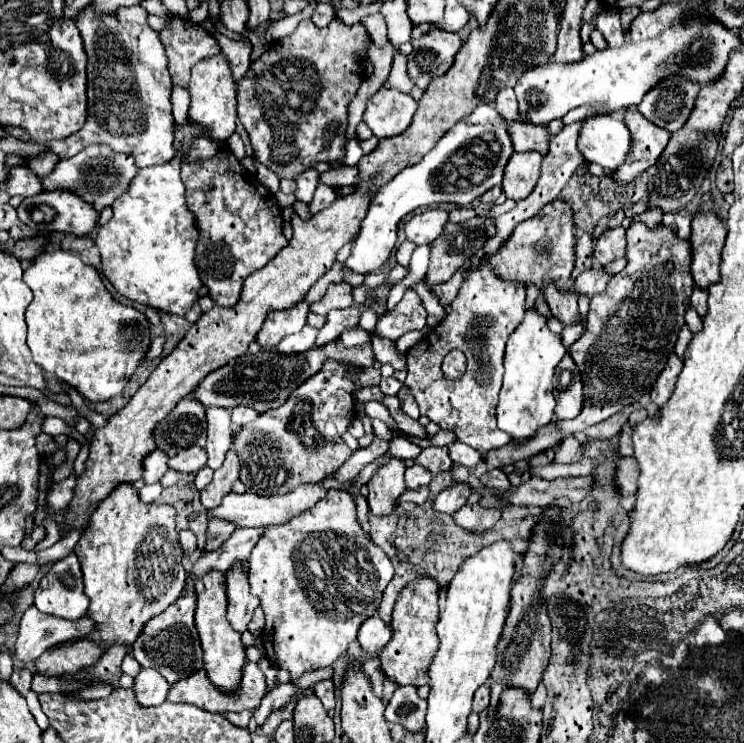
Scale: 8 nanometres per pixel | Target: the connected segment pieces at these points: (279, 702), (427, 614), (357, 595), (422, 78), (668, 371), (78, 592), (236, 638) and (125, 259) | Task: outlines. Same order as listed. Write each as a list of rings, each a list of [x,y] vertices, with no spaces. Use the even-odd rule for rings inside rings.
[[[281,684],[277,688],[273,688],[261,702],[261,706],[253,712],[257,726],[261,726],[261,722],[265,722],[265,718],[275,710],[281,708],[287,702],[297,702],[301,696],[315,696],[313,688],[299,688],[295,684]]]
[[[423,578],[421,582],[411,582],[401,592],[401,598],[395,604],[393,622],[391,622],[393,638],[391,638],[389,646],[385,646],[385,650],[381,650],[379,660],[381,660],[381,670],[385,672],[385,676],[391,678],[399,686],[421,688],[421,686],[429,684],[427,668],[439,646],[439,638],[435,632],[437,612],[439,612],[437,598],[439,598],[437,582]]]
[[[327,490],[327,496],[323,500],[319,500],[313,508],[305,510],[303,514],[295,516],[291,522],[287,524],[281,524],[281,526],[267,526],[267,532],[261,536],[261,540],[257,542],[257,546],[253,548],[251,552],[251,558],[249,558],[249,586],[251,586],[251,592],[261,600],[261,608],[265,612],[265,628],[263,628],[263,634],[261,634],[261,640],[263,640],[263,646],[267,650],[267,658],[277,666],[277,668],[285,668],[289,674],[291,674],[291,680],[299,680],[305,672],[311,672],[311,670],[319,670],[319,668],[325,668],[325,666],[331,666],[333,662],[339,660],[341,654],[347,652],[349,644],[357,638],[357,632],[361,628],[361,624],[375,616],[377,614],[377,608],[381,604],[381,598],[383,598],[383,592],[389,584],[389,580],[393,578],[393,564],[389,560],[389,556],[379,548],[375,546],[367,534],[361,530],[359,522],[357,522],[357,516],[355,516],[355,500],[349,492],[345,490]],[[301,584],[317,584],[317,604],[313,604],[307,596],[307,592],[301,588]]]
[[[433,28],[417,40],[411,40],[411,46],[413,50],[407,56],[407,74],[417,88],[425,90],[433,78],[443,76],[449,70],[461,48],[461,38],[453,32]]]
[[[673,354],[673,358],[669,358],[669,366],[665,366],[661,378],[657,378],[657,386],[653,386],[651,390],[651,402],[655,402],[659,408],[671,398],[681,370],[683,370],[683,362]]]
[[[75,552],[53,564],[41,578],[35,590],[35,602],[41,612],[67,620],[79,620],[89,608],[89,598],[83,592],[81,562]]]
[[[211,570],[205,576],[199,576],[193,580],[195,586],[195,598],[197,598],[197,608],[195,608],[195,626],[201,638],[203,646],[203,664],[207,670],[209,680],[229,692],[239,686],[241,680],[241,668],[247,662],[245,660],[245,646],[241,642],[241,634],[237,634],[229,622],[227,622],[227,584],[225,584],[227,572],[221,570]]]
[[[175,148],[173,162],[139,170],[137,176],[131,180],[129,188],[113,202],[113,218],[99,228],[99,234],[95,238],[103,262],[101,270],[121,296],[131,302],[139,302],[177,316],[185,316],[185,312],[191,310],[191,306],[199,300],[199,290],[203,286],[195,264],[199,228],[195,214],[187,206],[185,186],[181,182],[181,156],[183,150]]]

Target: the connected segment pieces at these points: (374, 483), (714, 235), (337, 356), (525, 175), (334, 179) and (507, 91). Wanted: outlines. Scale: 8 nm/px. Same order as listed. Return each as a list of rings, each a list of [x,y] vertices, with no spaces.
[[[389,458],[377,468],[373,478],[367,482],[369,510],[373,514],[389,514],[397,506],[397,498],[405,490],[405,460]]]
[[[701,214],[701,218],[693,222],[693,280],[701,290],[707,290],[719,282],[719,264],[725,236],[725,222],[715,214]]]
[[[333,340],[321,348],[313,348],[305,354],[279,354],[275,350],[261,350],[259,354],[243,354],[241,358],[233,358],[225,366],[217,368],[213,374],[201,382],[197,394],[193,394],[201,404],[233,410],[239,404],[255,408],[259,414],[279,408],[285,404],[289,394],[299,388],[307,378],[317,374],[327,360],[335,360],[339,364],[353,364],[353,366],[373,366],[375,354],[371,344],[361,344],[347,348],[341,340]]]
[[[515,152],[505,166],[503,176],[503,192],[507,198],[523,200],[527,198],[539,178],[543,156],[537,152]]]
[[[341,166],[337,170],[321,174],[321,182],[327,186],[351,186],[357,180],[357,166]]]
[[[503,88],[497,98],[495,98],[495,106],[499,110],[499,114],[507,120],[519,120],[517,118],[517,100],[515,100],[515,92],[513,88]]]

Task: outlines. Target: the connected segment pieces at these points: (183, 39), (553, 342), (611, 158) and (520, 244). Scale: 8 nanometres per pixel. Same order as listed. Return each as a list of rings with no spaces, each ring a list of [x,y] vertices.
[[[177,16],[171,18],[171,28],[159,34],[169,58],[171,80],[179,86],[185,86],[189,82],[191,68],[197,62],[217,56],[221,52],[221,46],[205,28],[197,24],[187,24]]]
[[[537,310],[527,312],[521,326],[509,336],[505,350],[505,378],[497,404],[497,426],[513,440],[529,440],[543,426],[551,424],[555,398],[553,398],[553,370],[565,356],[561,336],[547,328],[545,318]]]
[[[607,114],[591,118],[583,124],[577,146],[585,160],[597,162],[605,170],[617,170],[629,162],[633,152],[633,138],[619,116]]]
[[[563,200],[543,206],[539,214],[521,222],[507,242],[501,244],[497,254],[487,258],[487,266],[497,278],[507,282],[519,282],[523,286],[535,284],[539,290],[555,282],[557,290],[565,292],[575,264],[575,236],[573,236],[573,212]]]

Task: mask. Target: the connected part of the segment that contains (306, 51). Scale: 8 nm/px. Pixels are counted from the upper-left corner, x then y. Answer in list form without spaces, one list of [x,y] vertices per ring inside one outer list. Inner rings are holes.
[[[337,18],[327,28],[317,28],[311,20],[303,20],[293,34],[273,42],[259,60],[251,62],[249,74],[237,84],[237,114],[249,134],[257,162],[265,164],[279,178],[289,180],[295,180],[319,162],[343,162],[347,106],[365,80],[365,64],[361,68],[361,60],[367,60],[369,44],[373,40],[359,22],[345,26]]]

